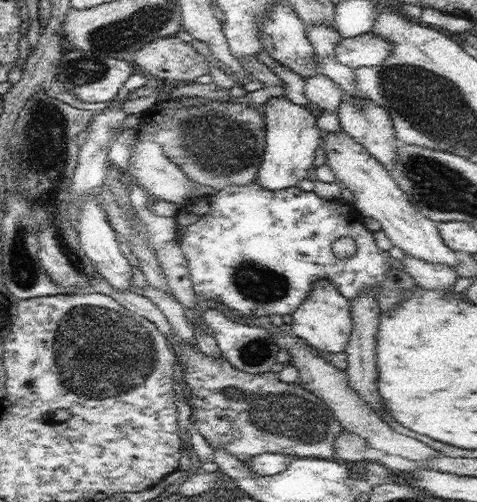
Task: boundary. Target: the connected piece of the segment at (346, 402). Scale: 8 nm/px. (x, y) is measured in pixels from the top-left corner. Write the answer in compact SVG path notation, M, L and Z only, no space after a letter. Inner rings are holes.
M275 328L268 330L269 334L275 337L280 348L290 352L291 360L289 365L293 365L299 371L299 384L308 391L311 391L318 398L323 399L326 406L334 413L335 418L346 431L355 433L366 440L369 447L379 449L386 454L400 455L406 459L412 459L424 463L432 456L437 456L438 451L430 448L426 443L418 439L409 437L398 431L394 431L390 425L381 419L381 416L374 412L366 402L350 387L350 382L345 371L338 369L330 363L328 358L320 356L317 350L302 341L298 335L291 332L280 331Z

